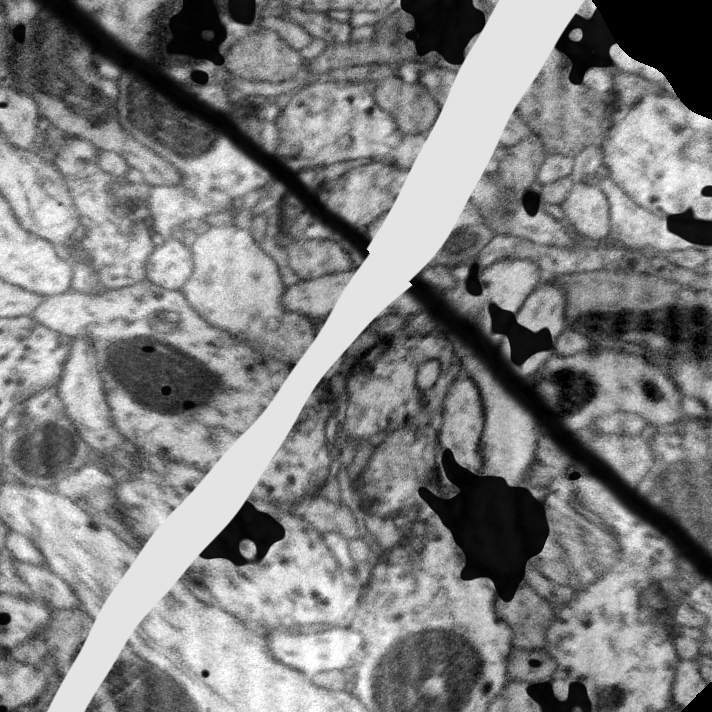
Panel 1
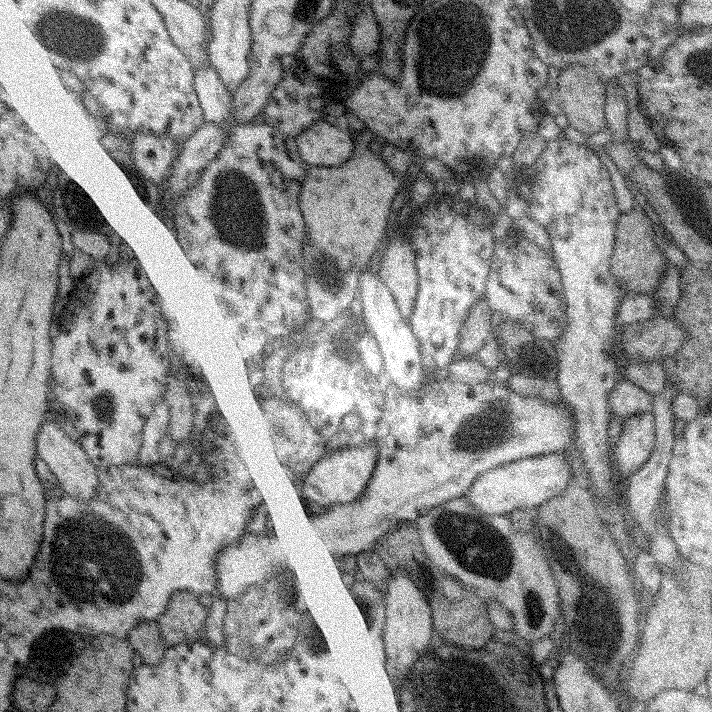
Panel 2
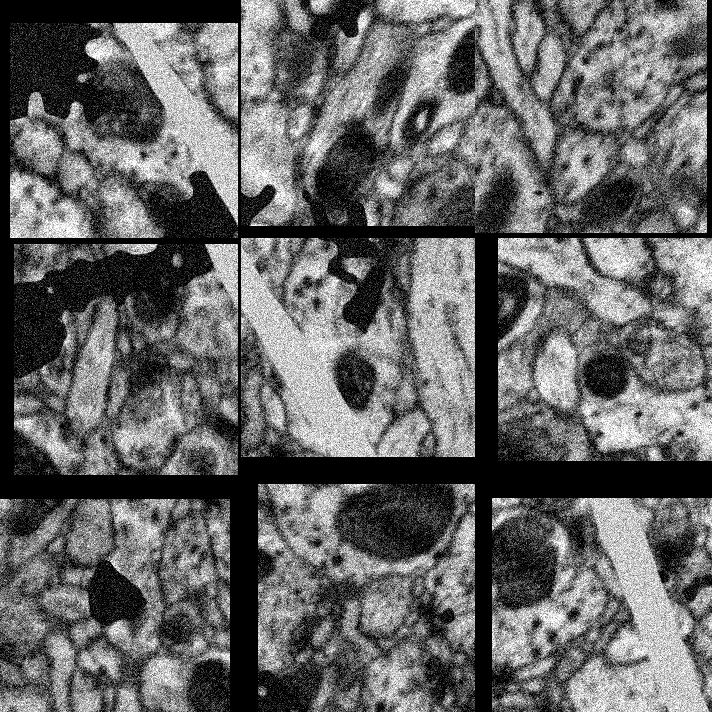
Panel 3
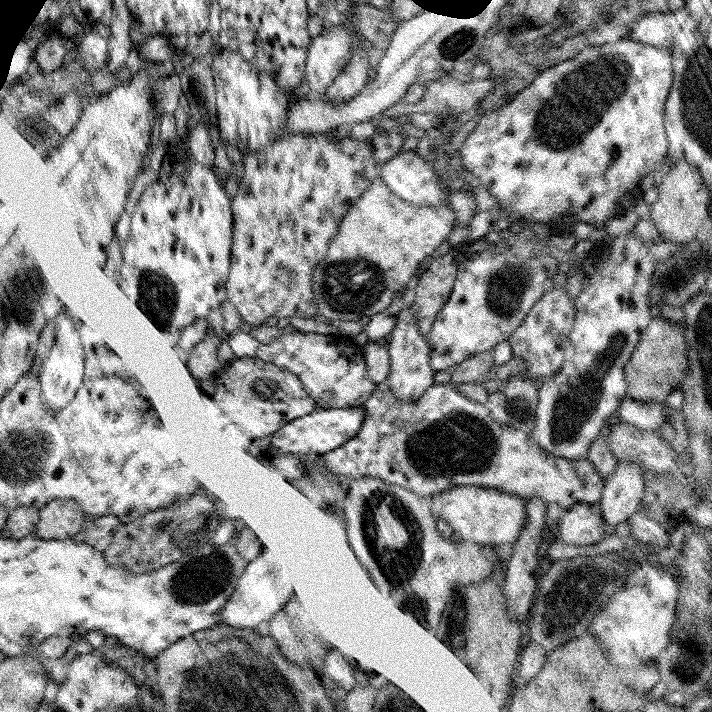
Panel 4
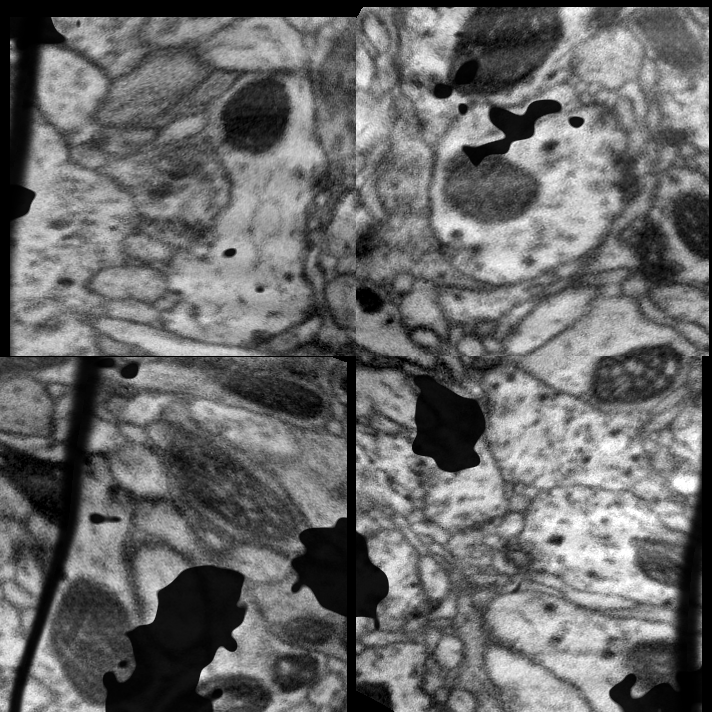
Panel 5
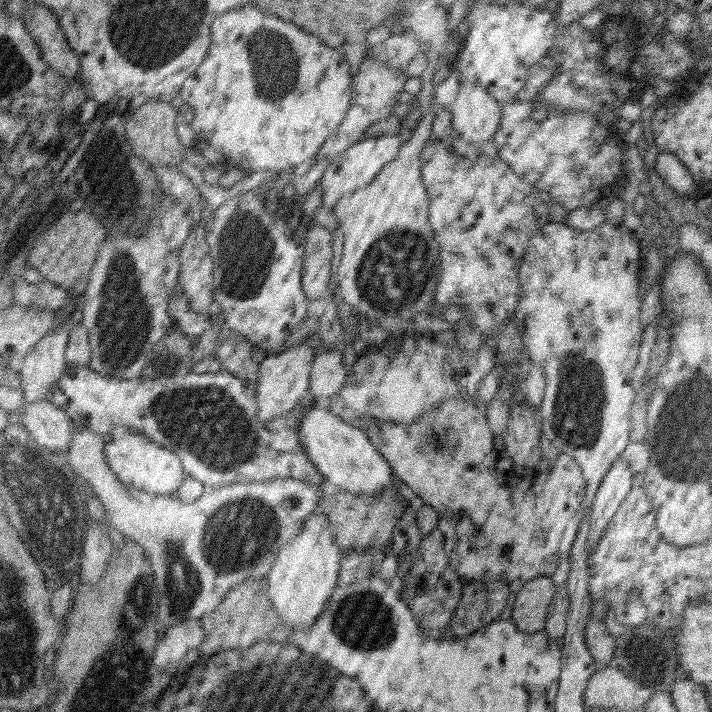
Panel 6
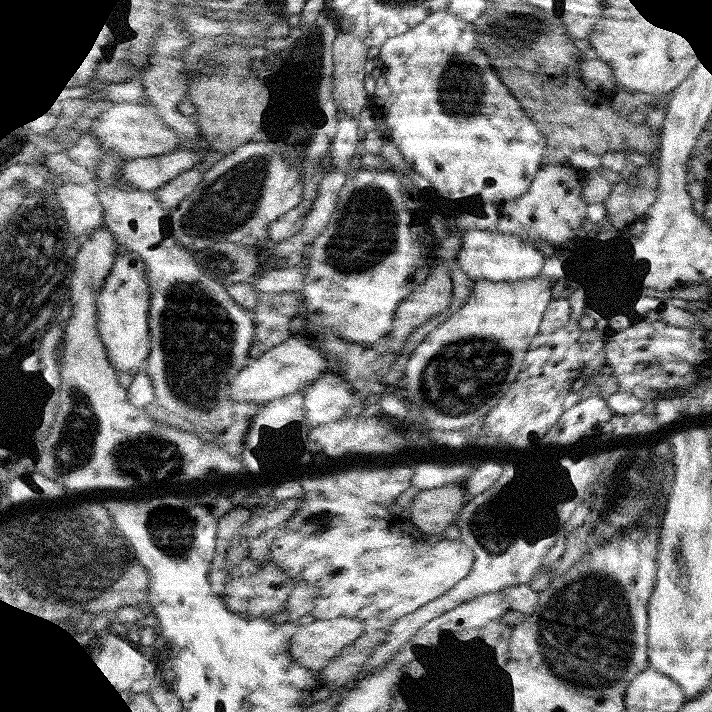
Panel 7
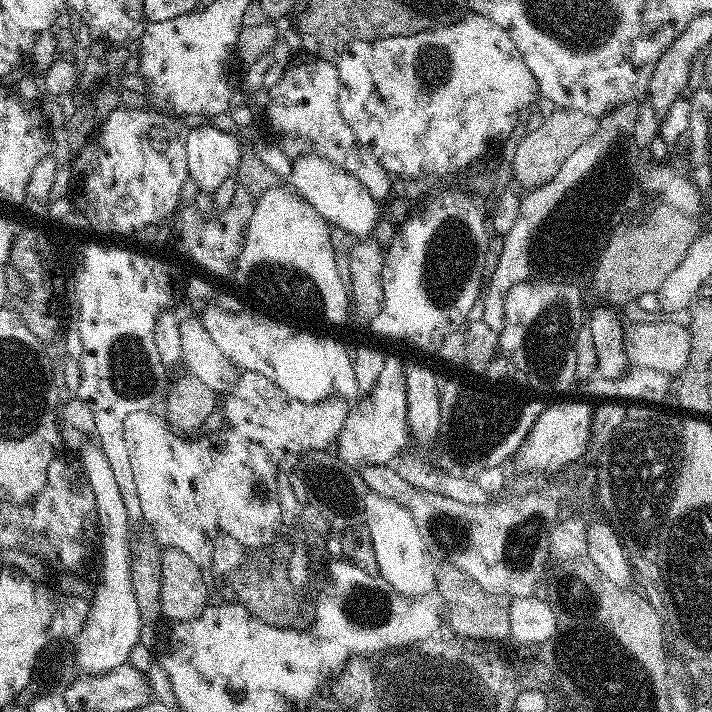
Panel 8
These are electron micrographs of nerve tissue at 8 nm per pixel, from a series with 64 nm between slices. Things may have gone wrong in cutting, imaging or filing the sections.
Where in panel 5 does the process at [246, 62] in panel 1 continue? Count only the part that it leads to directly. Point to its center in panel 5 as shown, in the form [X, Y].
[612, 55]

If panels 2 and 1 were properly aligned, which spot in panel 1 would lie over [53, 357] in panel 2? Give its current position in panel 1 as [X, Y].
[226, 610]

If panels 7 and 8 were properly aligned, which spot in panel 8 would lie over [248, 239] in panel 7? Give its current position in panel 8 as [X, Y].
[510, 355]

